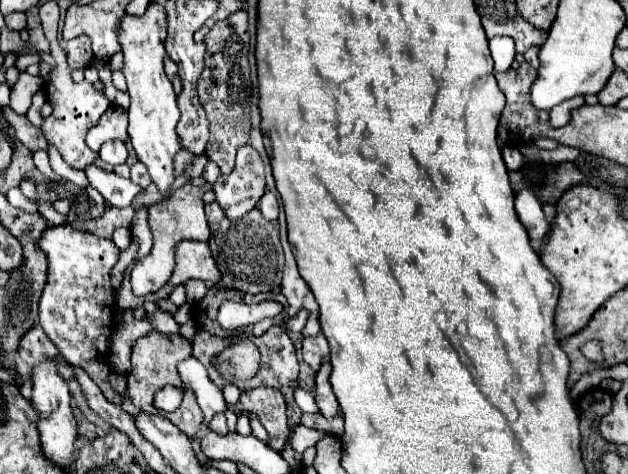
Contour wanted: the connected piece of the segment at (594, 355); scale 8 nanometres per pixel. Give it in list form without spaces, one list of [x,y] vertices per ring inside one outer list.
[[[597,340],[587,342],[581,347],[583,355],[592,362],[603,362],[604,356],[601,352],[601,344]]]

